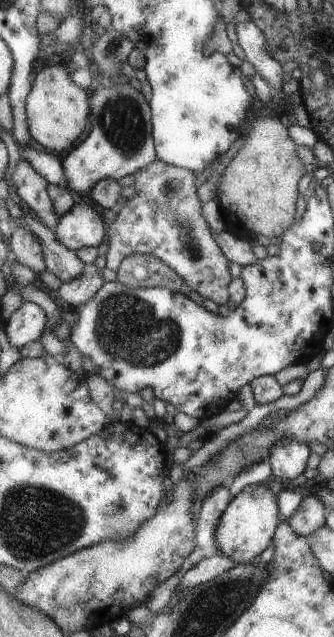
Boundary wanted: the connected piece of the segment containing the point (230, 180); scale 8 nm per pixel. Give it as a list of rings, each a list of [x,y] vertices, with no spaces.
[[[262,112],[251,127],[250,135],[236,157],[220,175],[217,199],[248,231],[270,239],[284,236],[297,222],[296,207],[300,199],[302,177],[312,174],[313,168],[302,161],[298,144],[290,128],[283,122],[283,115]]]

